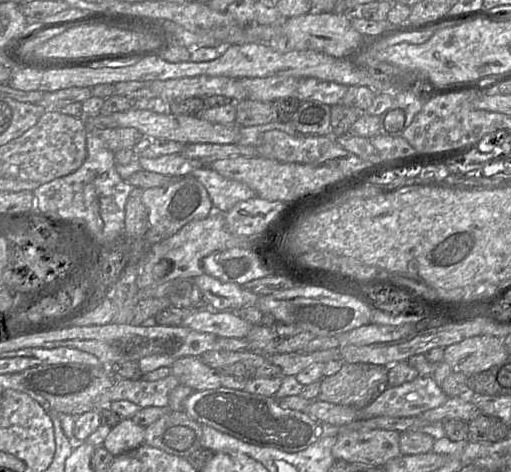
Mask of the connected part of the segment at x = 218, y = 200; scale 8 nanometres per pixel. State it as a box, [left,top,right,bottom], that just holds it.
[191,166,256,213]

